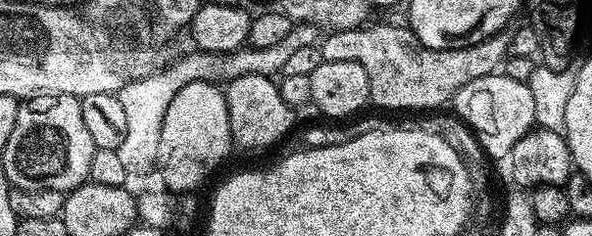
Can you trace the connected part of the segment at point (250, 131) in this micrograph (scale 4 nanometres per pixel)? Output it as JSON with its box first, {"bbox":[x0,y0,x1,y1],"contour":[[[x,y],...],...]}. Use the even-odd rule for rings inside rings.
{"bbox":[225,73,296,148],"contour":[[[246,73],[225,84],[227,109],[231,138],[243,148],[271,148],[278,140],[283,140],[296,127],[296,109],[287,105],[281,98],[279,85],[272,77],[257,73]]]}

